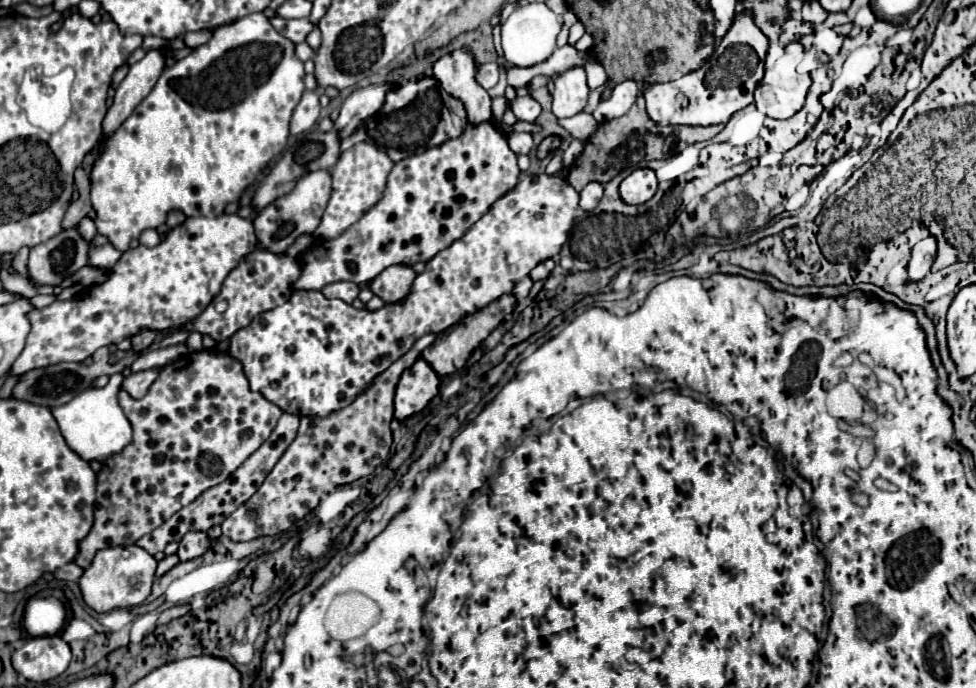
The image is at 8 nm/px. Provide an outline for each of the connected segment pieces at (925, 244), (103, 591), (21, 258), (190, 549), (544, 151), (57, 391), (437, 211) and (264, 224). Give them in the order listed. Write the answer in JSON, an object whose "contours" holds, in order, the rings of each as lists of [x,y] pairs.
{"contours":[[[[927,237],[927,239],[919,241],[913,247],[913,253],[911,253],[909,281],[923,279],[931,271],[931,265],[935,263],[935,257],[937,257],[937,239],[935,237]]],[[[139,545],[107,547],[103,551],[97,551],[95,559],[91,561],[91,567],[83,571],[77,583],[87,607],[105,613],[111,609],[125,609],[125,607],[135,607],[145,603],[145,599],[151,595],[155,569],[157,569],[155,557],[143,551],[143,547]]],[[[23,247],[17,251],[17,255],[13,259],[13,265],[21,275],[27,275],[27,255],[29,255],[29,247]]],[[[189,531],[181,539],[177,555],[179,555],[181,561],[189,561],[189,559],[195,559],[195,557],[203,555],[209,549],[209,545],[211,545],[211,541],[209,541],[205,531]]],[[[545,137],[545,139],[539,143],[539,147],[537,147],[537,157],[539,157],[539,159],[545,159],[545,157],[551,155],[553,151],[557,151],[559,145],[561,145],[561,139],[559,139],[559,137]]],[[[101,347],[99,351],[93,353],[93,363],[87,367],[83,363],[57,363],[57,365],[49,365],[49,367],[41,367],[41,369],[31,369],[25,375],[19,377],[17,385],[13,387],[13,399],[19,401],[27,401],[33,405],[41,405],[41,407],[59,407],[69,403],[71,399],[75,399],[75,395],[83,393],[89,383],[99,377],[99,375],[113,375],[113,373],[121,373],[125,367],[131,367],[131,363],[137,359],[135,353],[129,353],[127,357],[123,357],[121,361],[117,361],[115,365],[109,363],[109,349]]],[[[483,121],[477,125],[467,123],[463,135],[447,139],[447,143],[441,143],[439,147],[427,147],[423,153],[395,163],[391,175],[387,177],[383,199],[379,199],[379,203],[371,207],[363,219],[353,223],[339,237],[321,241],[321,247],[325,251],[323,255],[303,255],[299,259],[301,277],[293,283],[293,289],[323,289],[335,281],[353,281],[365,285],[389,265],[413,265],[417,261],[429,261],[433,255],[449,247],[455,239],[463,237],[465,231],[475,221],[479,221],[499,197],[515,187],[517,179],[517,155],[511,151],[507,135],[493,121]]],[[[313,171],[313,173],[307,173],[303,179],[299,179],[299,183],[295,185],[295,189],[291,193],[273,201],[255,217],[253,225],[255,225],[255,233],[257,233],[261,247],[265,247],[273,253],[285,253],[287,245],[291,245],[299,235],[313,233],[327,207],[329,193],[331,193],[329,171]]]]}

